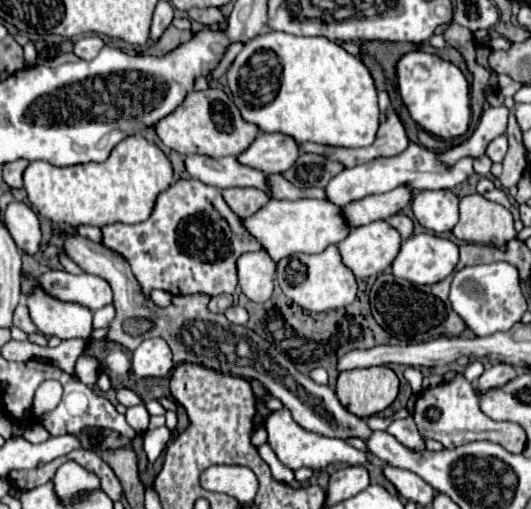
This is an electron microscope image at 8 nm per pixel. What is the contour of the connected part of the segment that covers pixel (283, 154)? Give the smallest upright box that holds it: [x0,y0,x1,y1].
[237,133,299,175]

